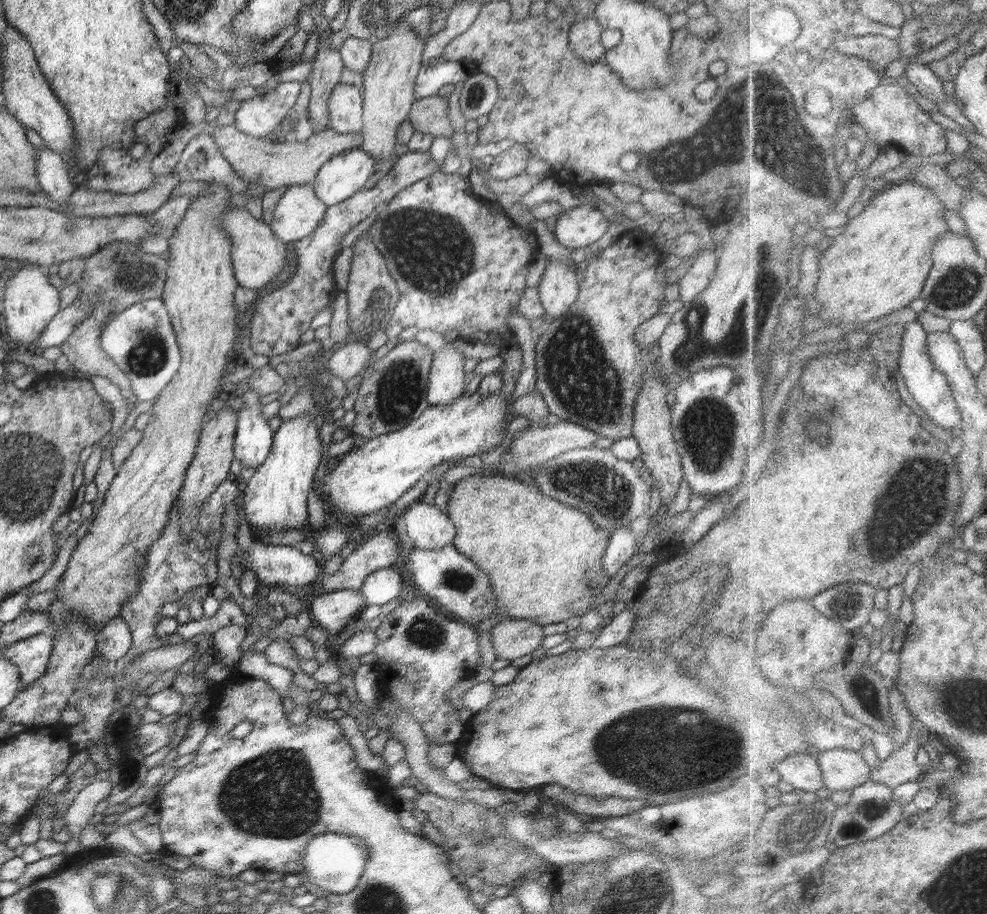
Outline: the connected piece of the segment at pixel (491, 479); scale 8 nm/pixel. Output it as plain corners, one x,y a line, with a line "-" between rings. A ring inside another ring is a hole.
492,474
468,476
450,490
445,511
455,524
453,548
490,576
496,608
503,618
531,620
541,625
565,622
591,610
596,596
608,584
602,558
611,531
598,526
577,508
544,495
526,478
-
592,581
596,581
595,588
590,587

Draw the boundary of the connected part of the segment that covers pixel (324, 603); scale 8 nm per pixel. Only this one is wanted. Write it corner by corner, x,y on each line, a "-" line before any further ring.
342,589
315,595
309,603
309,611
318,626
324,628
330,636
337,636
354,622
360,610
367,605
366,597
359,590

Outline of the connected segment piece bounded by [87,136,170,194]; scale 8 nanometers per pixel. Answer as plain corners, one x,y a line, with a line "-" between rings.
168,136
156,140
138,159
130,157
127,149
102,148
98,156
101,172
88,179
87,188
116,194
134,194
148,188
156,181
156,175
150,172
151,162
169,141

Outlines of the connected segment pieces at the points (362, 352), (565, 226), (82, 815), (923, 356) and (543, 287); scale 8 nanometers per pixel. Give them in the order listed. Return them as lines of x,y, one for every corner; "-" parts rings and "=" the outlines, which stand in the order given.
349,339
333,350
326,376
339,376
346,382
367,368
371,355
367,344
=
580,204
570,209
564,208
552,230
562,246
576,250
602,238
609,224
599,208
592,204
=
98,780
88,784
73,801
69,810
62,816
65,826
75,838
86,828
95,815
97,804
107,799
112,791
108,780
=
920,321
908,325
901,353
901,372
915,400
936,424
948,430
962,427
963,413
948,375
938,368
930,355
929,333
=
550,260
544,277
538,284
539,298
545,313
554,319
566,315
579,296
576,268

